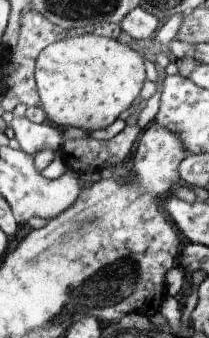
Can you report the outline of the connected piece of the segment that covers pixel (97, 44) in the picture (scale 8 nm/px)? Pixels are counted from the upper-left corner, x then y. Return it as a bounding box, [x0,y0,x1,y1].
[36,31,148,130]

